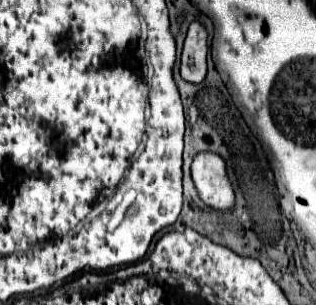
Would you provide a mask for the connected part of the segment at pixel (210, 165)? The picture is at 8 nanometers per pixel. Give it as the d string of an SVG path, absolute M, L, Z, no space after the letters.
M199 152L191 164L193 184L199 198L217 214L225 216L235 208L235 190L225 160L217 152Z

